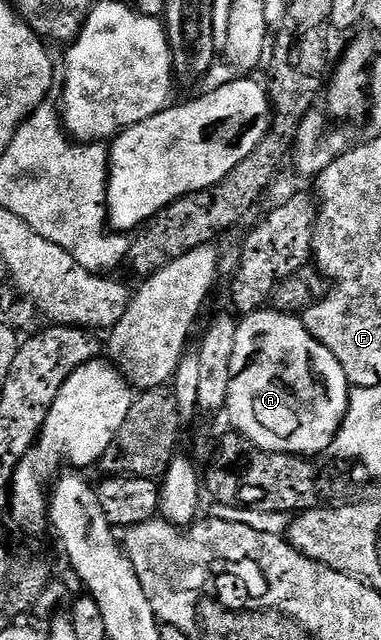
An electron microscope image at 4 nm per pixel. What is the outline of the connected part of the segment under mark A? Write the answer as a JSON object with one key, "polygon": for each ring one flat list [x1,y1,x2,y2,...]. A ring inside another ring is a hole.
{"polygon":[[258,310,246,315,238,323,237,333,235,334,235,350,230,362,230,388,227,390,225,408,227,409,227,413,229,412,230,422,237,427,234,429,257,448,262,448,268,452,286,452,292,456,308,456,310,458,317,458,320,452,326,451,328,453,332,449,333,439,337,437,337,432,341,428,343,418,349,409,350,391,351,385,347,374,343,374,343,366,339,366,335,354,331,354,331,350,327,350,327,346,320,344,305,329,304,323,296,315,287,312,274,312,272,310]]}

